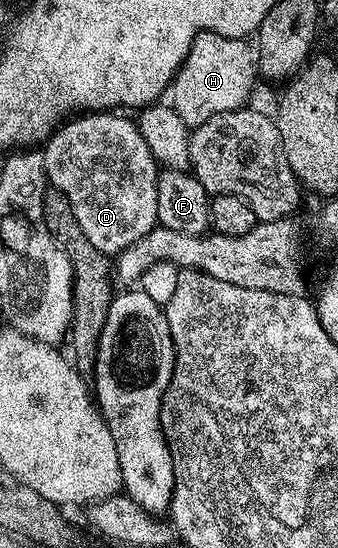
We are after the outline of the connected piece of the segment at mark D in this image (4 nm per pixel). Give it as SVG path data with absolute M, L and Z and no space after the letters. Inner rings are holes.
M114 111L86 113L59 126L42 149L45 180L51 188L62 191L70 203L83 235L98 251L109 257L119 256L157 226L157 179L160 167L142 138L139 124Z

